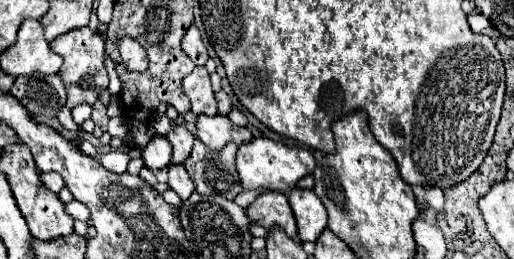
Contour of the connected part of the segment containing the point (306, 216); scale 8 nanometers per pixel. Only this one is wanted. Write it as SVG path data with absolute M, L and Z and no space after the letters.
M294 188L289 194L289 204L297 218L299 238L315 242L327 226L327 210L319 204L319 196L313 190Z

